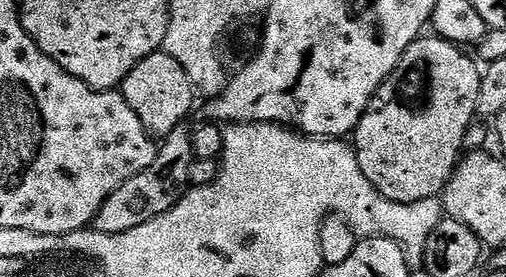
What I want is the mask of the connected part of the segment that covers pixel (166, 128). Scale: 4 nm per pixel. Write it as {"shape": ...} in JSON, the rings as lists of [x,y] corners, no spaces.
{"shape":[[[160,49],[145,57],[128,73],[122,81],[121,94],[152,137],[166,137],[173,133],[173,129],[188,122],[187,114],[195,103],[197,89],[189,81],[189,73],[185,73],[183,66]]]}

